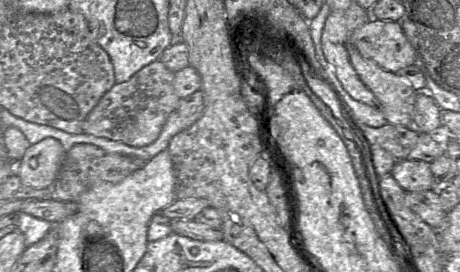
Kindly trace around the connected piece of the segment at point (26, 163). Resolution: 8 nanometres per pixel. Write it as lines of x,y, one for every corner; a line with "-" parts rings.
45,138
32,144
17,163
16,174
21,180
36,188
53,187
65,157
62,144
55,138

